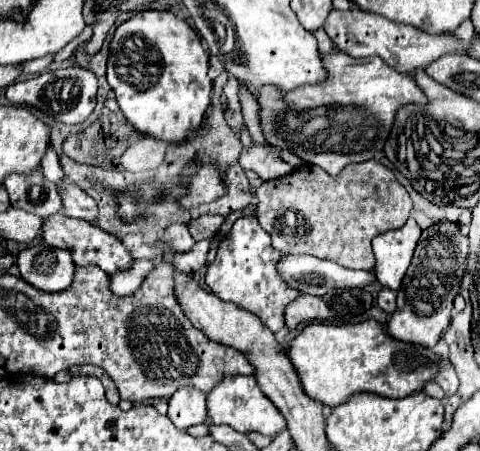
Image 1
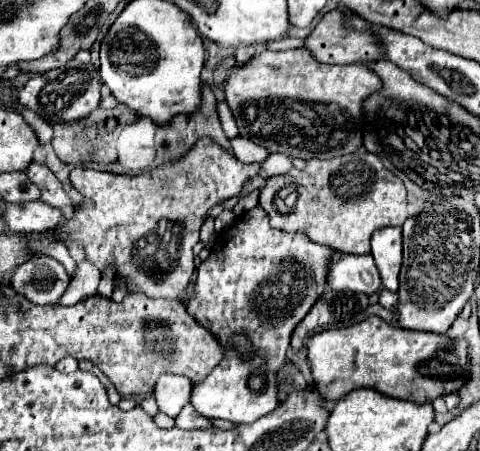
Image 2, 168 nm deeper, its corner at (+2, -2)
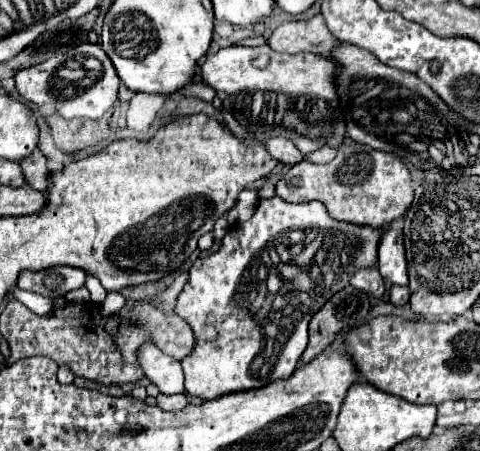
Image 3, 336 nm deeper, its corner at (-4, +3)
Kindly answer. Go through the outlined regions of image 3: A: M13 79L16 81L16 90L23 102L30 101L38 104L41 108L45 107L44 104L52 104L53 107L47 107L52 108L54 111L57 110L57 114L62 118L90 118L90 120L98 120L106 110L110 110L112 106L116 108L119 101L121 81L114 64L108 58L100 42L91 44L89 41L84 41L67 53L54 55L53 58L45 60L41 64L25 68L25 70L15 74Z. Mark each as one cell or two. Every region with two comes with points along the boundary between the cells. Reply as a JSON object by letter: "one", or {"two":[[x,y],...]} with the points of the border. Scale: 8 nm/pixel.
{"A":"one"}

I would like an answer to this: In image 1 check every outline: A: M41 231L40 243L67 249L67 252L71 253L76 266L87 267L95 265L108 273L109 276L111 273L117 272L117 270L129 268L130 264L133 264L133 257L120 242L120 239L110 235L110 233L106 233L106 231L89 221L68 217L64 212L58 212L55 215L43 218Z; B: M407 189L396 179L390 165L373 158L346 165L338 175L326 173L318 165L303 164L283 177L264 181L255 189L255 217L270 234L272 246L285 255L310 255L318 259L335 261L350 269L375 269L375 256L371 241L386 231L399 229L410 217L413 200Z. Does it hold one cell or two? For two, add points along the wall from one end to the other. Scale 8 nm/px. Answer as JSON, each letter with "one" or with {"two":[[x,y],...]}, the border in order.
{"A":"one","B":"one"}

